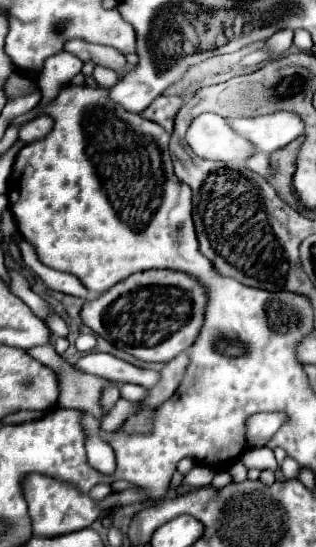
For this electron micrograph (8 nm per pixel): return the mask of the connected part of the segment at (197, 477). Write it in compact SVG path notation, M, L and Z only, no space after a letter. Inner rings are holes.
M201 464L193 466L193 470L183 478L183 484L181 486L197 486L197 488L205 488L211 484L213 480L213 472L209 468L203 468Z

